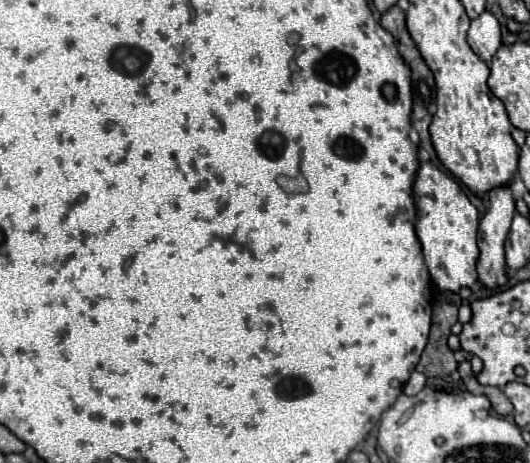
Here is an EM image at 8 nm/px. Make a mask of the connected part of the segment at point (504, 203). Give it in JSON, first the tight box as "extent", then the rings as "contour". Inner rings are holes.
{"extent":[478,187,514,289],"contour":[[[498,187],[490,191],[490,207],[484,215],[484,219],[480,221],[480,229],[478,229],[478,249],[480,249],[480,257],[478,257],[478,281],[482,283],[482,287],[486,289],[494,289],[500,287],[508,281],[506,277],[506,263],[504,263],[504,241],[514,217],[514,199],[510,193],[510,187]]]}

